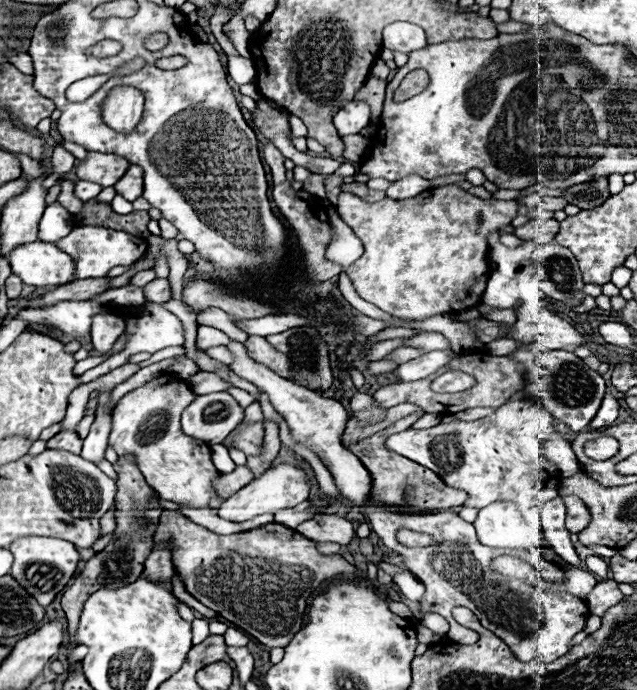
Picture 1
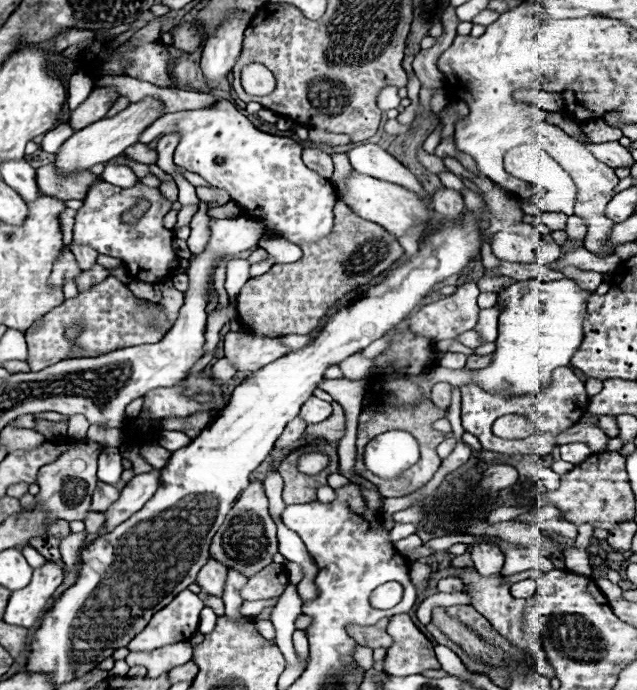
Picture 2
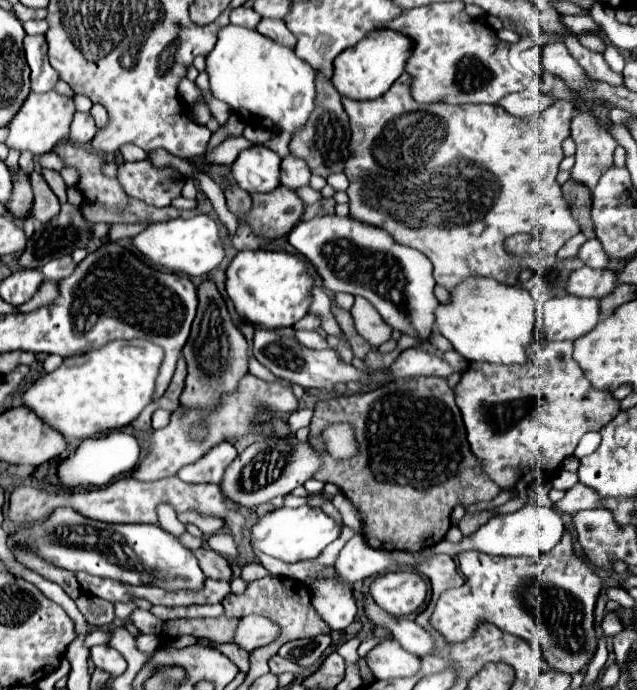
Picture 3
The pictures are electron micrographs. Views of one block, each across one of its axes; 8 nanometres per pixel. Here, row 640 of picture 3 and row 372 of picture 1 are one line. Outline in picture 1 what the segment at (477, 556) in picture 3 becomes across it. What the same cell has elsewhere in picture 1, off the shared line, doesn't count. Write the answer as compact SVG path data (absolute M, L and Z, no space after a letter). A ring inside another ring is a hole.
M552 350L552 352L542 352L536 356L536 368L528 370L526 386L522 394L526 392L528 396L540 400L540 404L558 420L562 420L572 432L584 432L592 416L596 416L600 402L604 398L604 378L596 372L590 370L582 358L568 350ZM450 370L450 372L434 378L432 390L436 390L436 392L460 392L460 390L470 388L472 384L474 384L474 378L472 376L468 376L464 372Z

